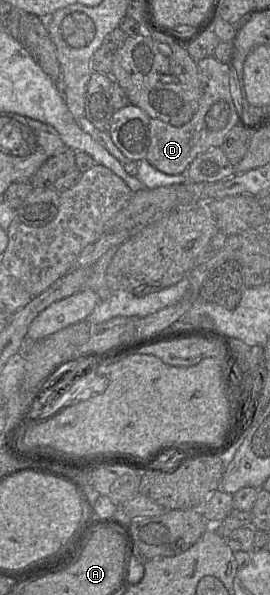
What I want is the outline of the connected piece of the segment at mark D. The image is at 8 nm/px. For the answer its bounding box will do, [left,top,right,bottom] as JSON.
[148,56,239,175]

